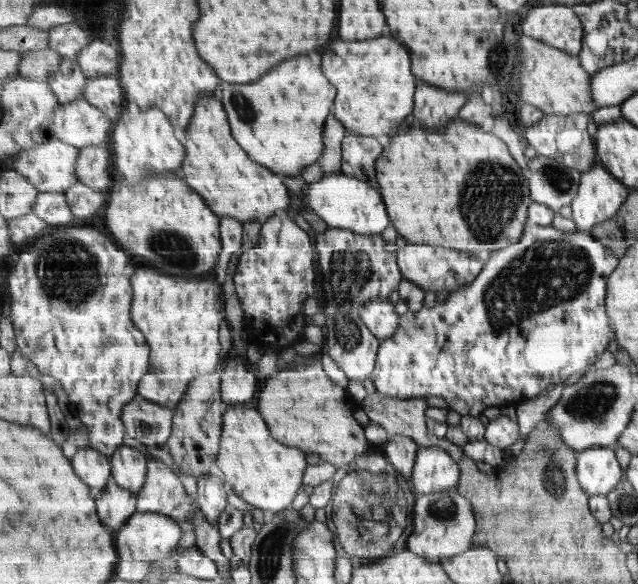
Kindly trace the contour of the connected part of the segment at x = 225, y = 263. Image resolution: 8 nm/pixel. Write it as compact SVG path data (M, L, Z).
M225 217L221 219L221 240L224 248L214 276L222 283L226 272L234 267L234 259L244 252L244 225L237 219Z

